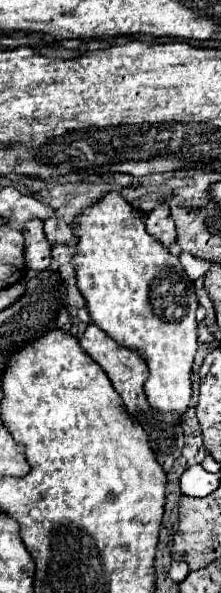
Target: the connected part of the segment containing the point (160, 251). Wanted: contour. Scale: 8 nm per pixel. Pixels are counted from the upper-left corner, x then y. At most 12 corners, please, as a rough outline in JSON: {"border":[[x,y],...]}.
{"border":[[119,194],[77,216],[93,324],[147,362],[183,416],[197,298]]}

